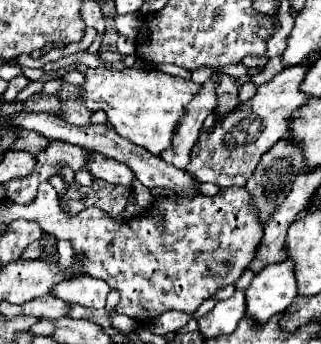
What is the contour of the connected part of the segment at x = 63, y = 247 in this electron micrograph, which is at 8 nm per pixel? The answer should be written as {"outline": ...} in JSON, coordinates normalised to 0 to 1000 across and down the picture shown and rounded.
{"outline":[[[184,701],[178,706],[178,730],[184,730],[184,770],[202,788],[221,759],[227,759],[227,724],[221,724],[221,701]]]}

